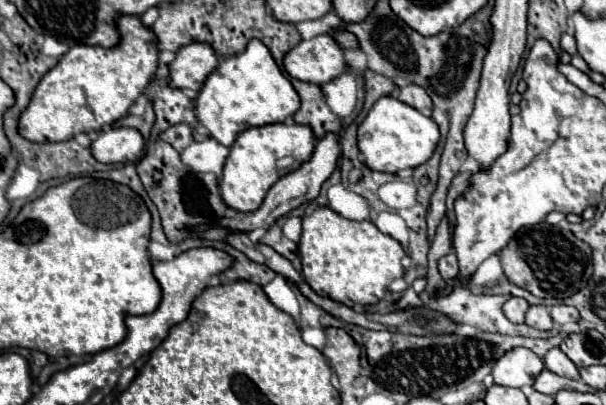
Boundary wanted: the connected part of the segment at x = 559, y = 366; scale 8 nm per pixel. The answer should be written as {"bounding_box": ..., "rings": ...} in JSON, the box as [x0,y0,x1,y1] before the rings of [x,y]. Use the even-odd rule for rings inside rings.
{"bounding_box":[543,347,581,381],"rings":[[[553,347],[553,349],[543,357],[543,361],[545,361],[545,367],[547,367],[549,371],[553,371],[555,375],[569,377],[569,379],[577,379],[577,381],[581,379],[577,367],[573,367],[573,363],[569,363],[569,357],[567,357],[559,347]]]}

